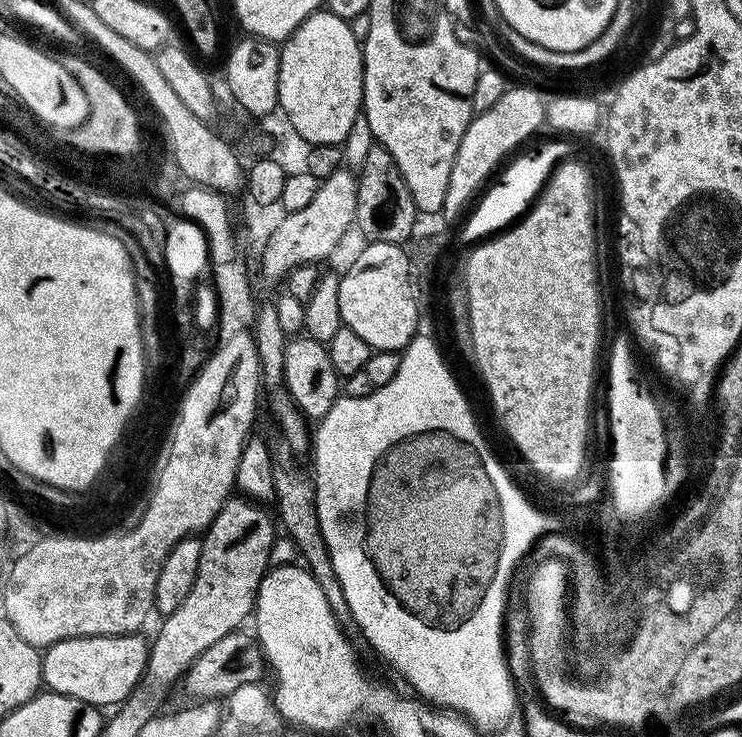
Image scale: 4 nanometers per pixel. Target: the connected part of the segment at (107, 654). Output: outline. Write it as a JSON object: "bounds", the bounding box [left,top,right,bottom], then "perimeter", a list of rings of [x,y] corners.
{"bounds":[42,634,149,706],"perimeter":[[[129,634],[127,636],[75,636],[66,638],[57,644],[51,644],[43,649],[42,659],[44,662],[44,684],[47,691],[66,694],[70,698],[78,698],[87,704],[105,706],[119,706],[124,703],[134,686],[144,676],[148,669],[149,641],[143,640],[143,635]]]}

